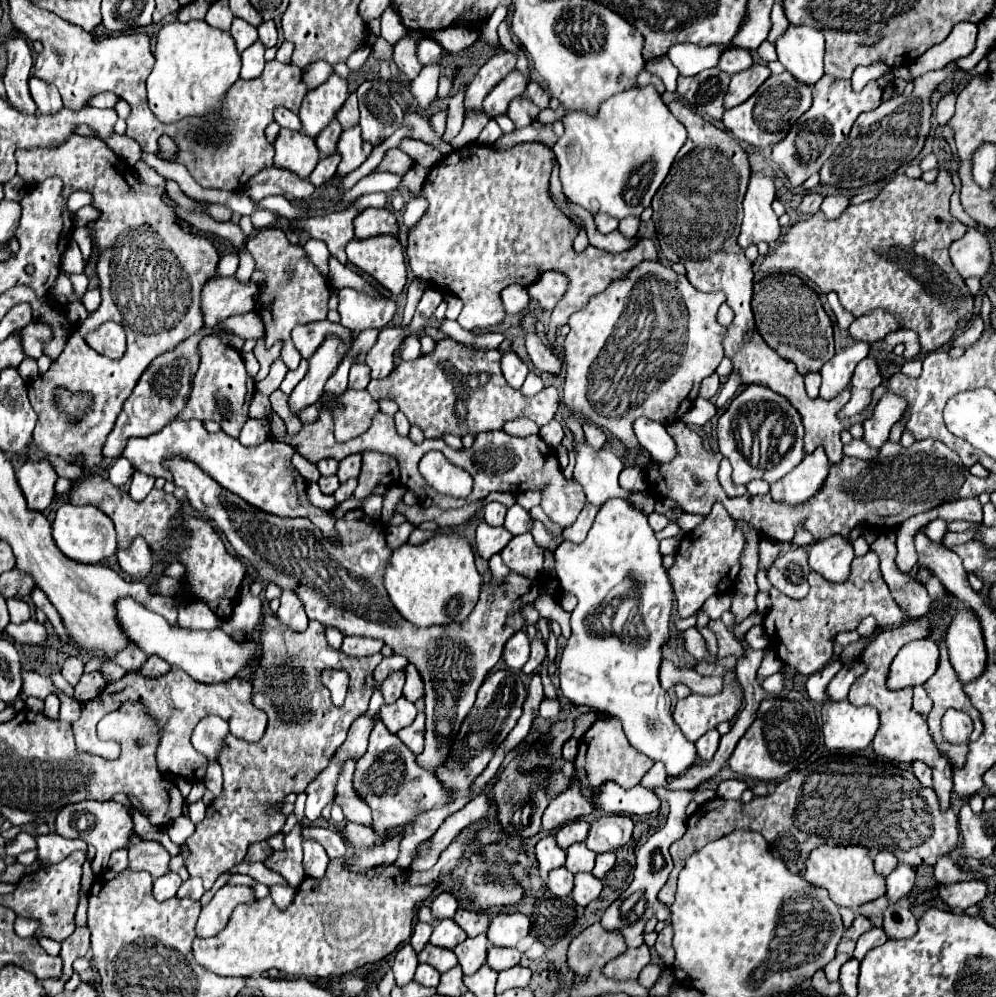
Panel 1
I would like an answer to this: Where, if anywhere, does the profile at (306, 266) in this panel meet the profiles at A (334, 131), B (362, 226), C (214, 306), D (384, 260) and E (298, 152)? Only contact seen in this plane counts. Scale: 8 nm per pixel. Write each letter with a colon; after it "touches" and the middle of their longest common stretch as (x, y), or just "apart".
A: apart
B: apart
C: touches (256, 298)
D: apart
E: apart

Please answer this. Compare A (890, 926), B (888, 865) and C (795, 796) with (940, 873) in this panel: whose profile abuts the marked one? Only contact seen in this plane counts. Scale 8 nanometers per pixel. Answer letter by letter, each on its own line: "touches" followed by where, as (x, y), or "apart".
A: apart
B: apart
C: touches (939, 856)

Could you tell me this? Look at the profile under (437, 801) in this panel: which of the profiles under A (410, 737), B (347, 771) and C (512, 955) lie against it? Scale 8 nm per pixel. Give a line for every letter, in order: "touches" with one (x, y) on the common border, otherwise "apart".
A: touches (405, 745)
B: touches (360, 796)
C: apart

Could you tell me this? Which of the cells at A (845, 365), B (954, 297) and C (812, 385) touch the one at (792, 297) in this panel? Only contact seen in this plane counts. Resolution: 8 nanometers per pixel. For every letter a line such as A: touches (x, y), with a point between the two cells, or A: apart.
A: touches (825, 361)
B: touches (778, 271)
C: touches (810, 372)

